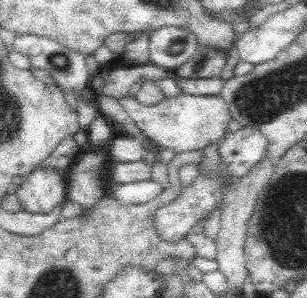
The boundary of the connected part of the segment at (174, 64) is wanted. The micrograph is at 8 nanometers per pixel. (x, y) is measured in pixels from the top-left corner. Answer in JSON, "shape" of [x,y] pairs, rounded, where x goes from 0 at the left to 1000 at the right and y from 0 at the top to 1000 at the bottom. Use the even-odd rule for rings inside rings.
{"shape":[[[537,87],[492,111],[485,124],[489,205],[521,232],[570,238],[583,218],[606,211],[648,158],[632,111],[570,87]]]}

